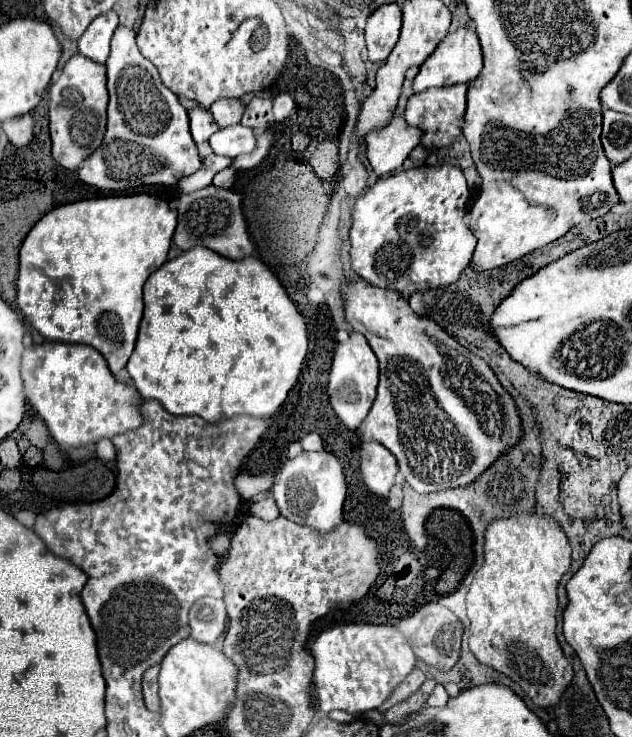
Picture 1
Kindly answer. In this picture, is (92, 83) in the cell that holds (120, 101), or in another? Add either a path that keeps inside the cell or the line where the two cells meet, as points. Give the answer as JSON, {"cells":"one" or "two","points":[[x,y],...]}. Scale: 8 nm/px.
{"cells":"two","points":[[79,169],[83,161],[93,155],[103,144],[106,133],[109,100],[106,86],[106,64]]}

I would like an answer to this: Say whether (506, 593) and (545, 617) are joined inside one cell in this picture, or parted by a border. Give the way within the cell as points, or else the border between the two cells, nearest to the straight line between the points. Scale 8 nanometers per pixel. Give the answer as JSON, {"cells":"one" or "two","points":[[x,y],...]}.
{"cells":"one","points":[[530,593]]}

